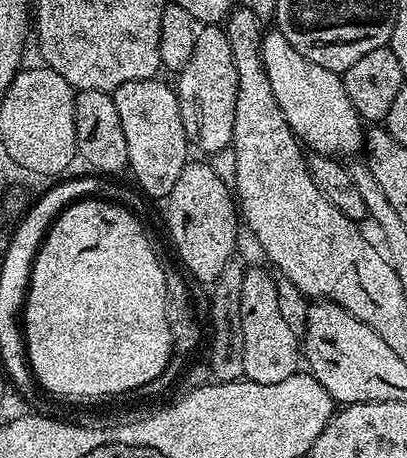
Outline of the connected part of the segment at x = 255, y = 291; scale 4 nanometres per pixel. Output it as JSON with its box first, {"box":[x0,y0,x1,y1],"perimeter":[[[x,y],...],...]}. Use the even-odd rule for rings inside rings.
{"box":[241,270,302,384],"perimeter":[[[248,270],[244,273],[241,294],[243,329],[243,365],[247,379],[259,384],[282,382],[302,368],[302,344],[298,333],[290,330],[286,318],[282,318],[282,309],[278,306],[278,290],[275,283],[267,280],[260,270]]]}

